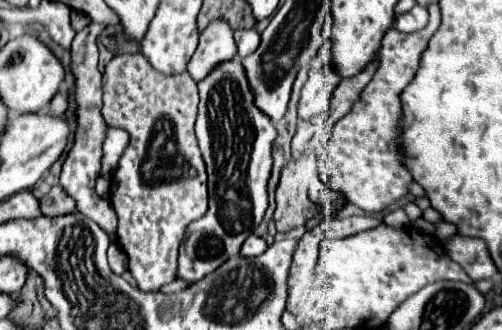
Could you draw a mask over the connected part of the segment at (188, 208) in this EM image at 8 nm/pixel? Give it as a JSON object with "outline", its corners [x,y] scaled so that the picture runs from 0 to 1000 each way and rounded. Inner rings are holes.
{"outline":[[[281,158],[225,170],[225,182],[209,200],[201,352],[213,382],[249,388],[261,412],[257,448],[245,461],[221,545],[221,624],[237,655],[233,733],[257,782],[257,824],[273,848],[273,867],[289,885],[313,885],[321,867],[353,842],[353,776],[369,721],[369,697],[416,630],[408,491],[384,400],[392,315],[392,255],[376,224],[325,230]]]}

